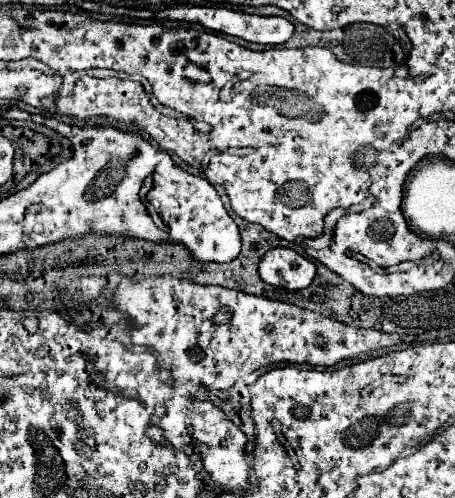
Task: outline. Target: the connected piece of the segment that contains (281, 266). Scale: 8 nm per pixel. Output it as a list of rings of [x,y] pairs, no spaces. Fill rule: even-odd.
[[[271,248],[259,262],[259,276],[271,286],[301,290],[315,278],[315,264],[291,248]]]

